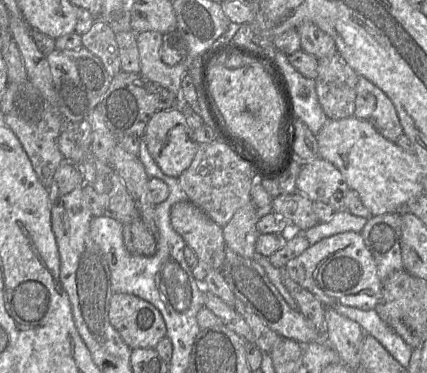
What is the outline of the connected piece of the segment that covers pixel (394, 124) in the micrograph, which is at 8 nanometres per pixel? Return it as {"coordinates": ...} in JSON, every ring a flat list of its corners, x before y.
{"coordinates":[[359,76,356,85,354,117,368,121,382,136,394,143,403,133,403,128,392,101,381,89,362,76]]}

